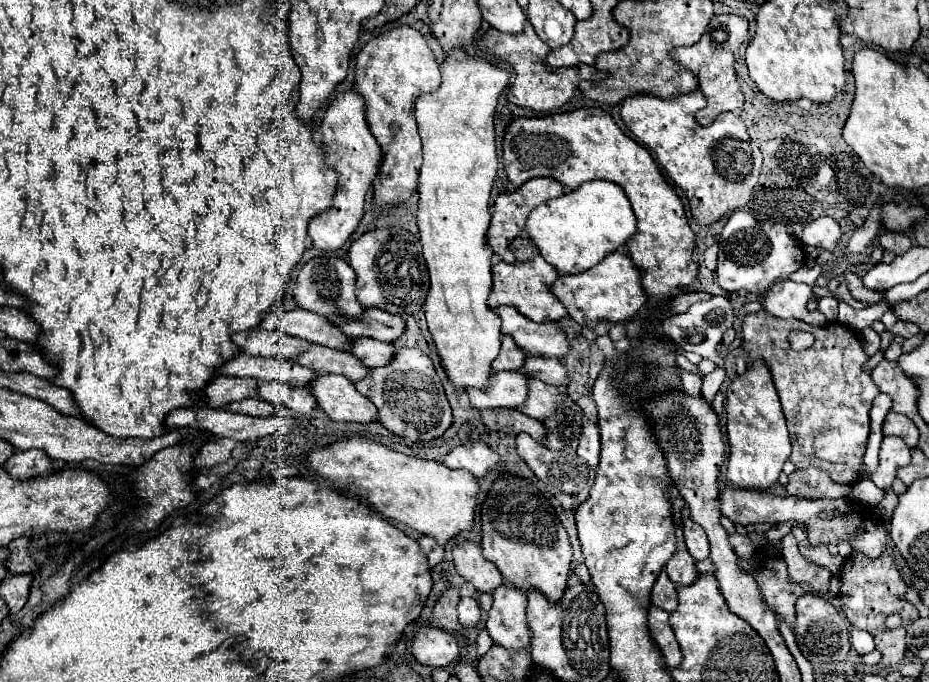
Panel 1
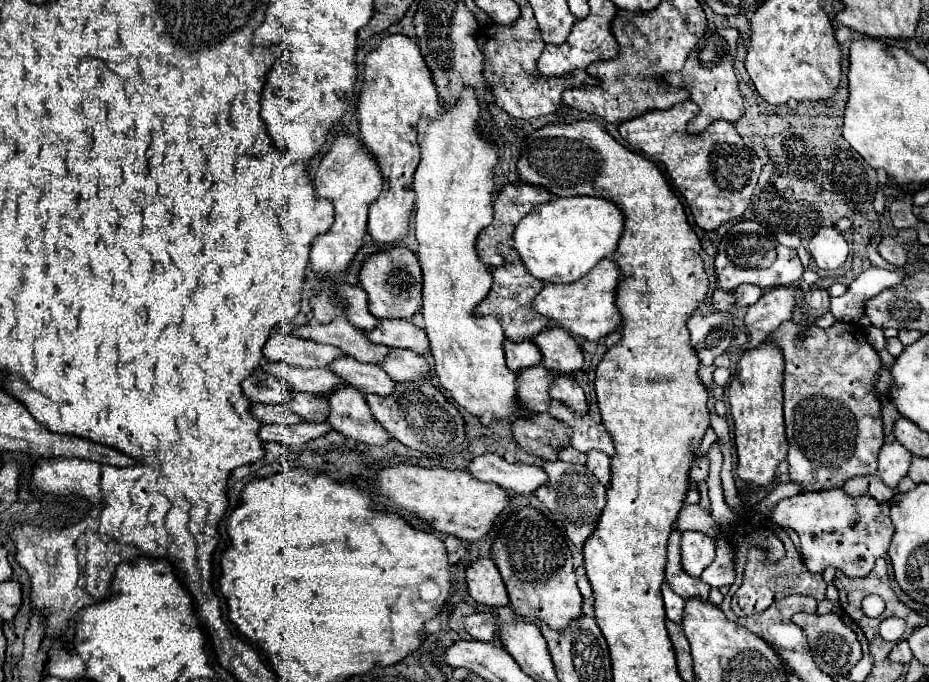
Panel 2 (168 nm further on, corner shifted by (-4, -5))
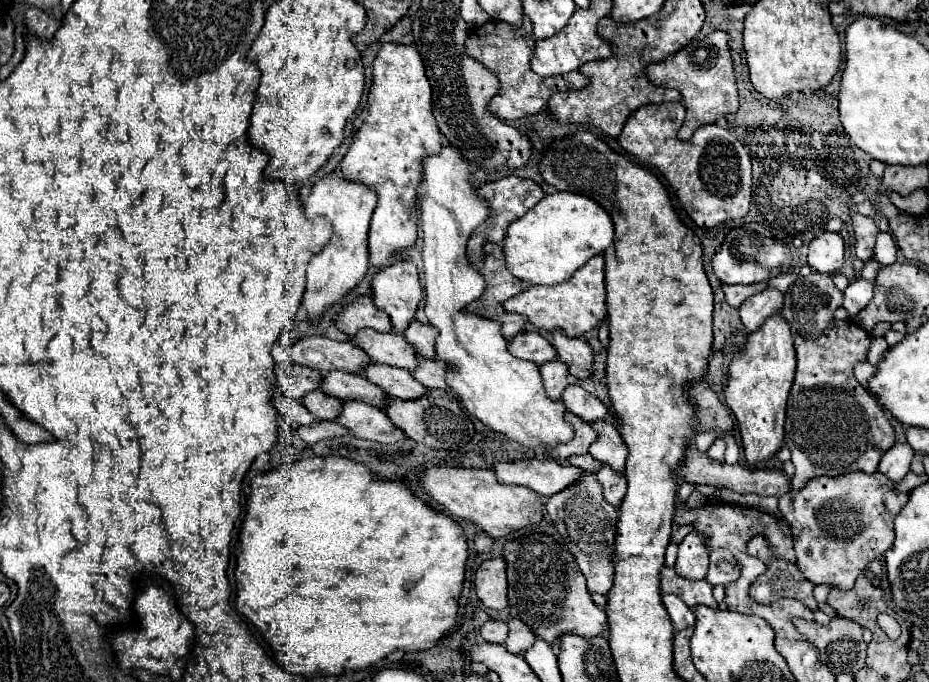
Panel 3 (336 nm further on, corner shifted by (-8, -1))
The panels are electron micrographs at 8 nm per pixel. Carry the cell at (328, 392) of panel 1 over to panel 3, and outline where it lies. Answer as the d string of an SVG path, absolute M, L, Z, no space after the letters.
M345 400L343 410L337 416L337 422L351 430L357 438L373 440L381 444L393 444L405 434L393 426L387 414L375 406L363 404L359 400Z

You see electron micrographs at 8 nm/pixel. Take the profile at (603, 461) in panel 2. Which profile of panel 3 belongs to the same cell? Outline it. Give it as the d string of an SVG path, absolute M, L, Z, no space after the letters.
M601 464L599 472L597 472L597 480L603 484L603 494L607 496L607 502L613 506L619 506L625 492L627 492L627 484L625 484L625 476L617 474L615 470L611 470L611 466Z

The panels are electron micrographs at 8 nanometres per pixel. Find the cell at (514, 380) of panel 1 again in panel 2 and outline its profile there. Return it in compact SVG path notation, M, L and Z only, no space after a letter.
M531 366L519 374L517 380L517 396L519 402L525 404L533 414L549 410L549 388L553 384L553 372L539 366Z

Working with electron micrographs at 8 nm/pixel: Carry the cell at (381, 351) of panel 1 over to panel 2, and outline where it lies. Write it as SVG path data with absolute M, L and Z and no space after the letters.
M393 348L391 354L385 358L381 368L395 380L395 382L411 382L429 378L429 364L425 356L419 356L411 350Z

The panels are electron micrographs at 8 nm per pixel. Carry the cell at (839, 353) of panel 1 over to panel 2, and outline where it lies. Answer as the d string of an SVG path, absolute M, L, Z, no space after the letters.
M783 322L775 332L767 336L769 342L781 346L785 356L785 432L787 432L787 462L789 478L799 484L803 492L827 490L843 486L855 476L871 476L877 472L877 454L885 444L881 402L873 390L873 378L881 366L877 350L865 340L865 328L859 324L835 322L829 328L813 326L797 348L795 340L799 328L793 322Z

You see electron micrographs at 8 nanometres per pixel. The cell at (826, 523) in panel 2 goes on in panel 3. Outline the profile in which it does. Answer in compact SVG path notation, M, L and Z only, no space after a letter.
M851 472L837 478L815 478L801 490L789 490L779 498L779 510L791 524L797 566L813 584L853 588L867 562L883 558L893 546L893 520L907 502L907 494L895 492L893 482L881 472Z

